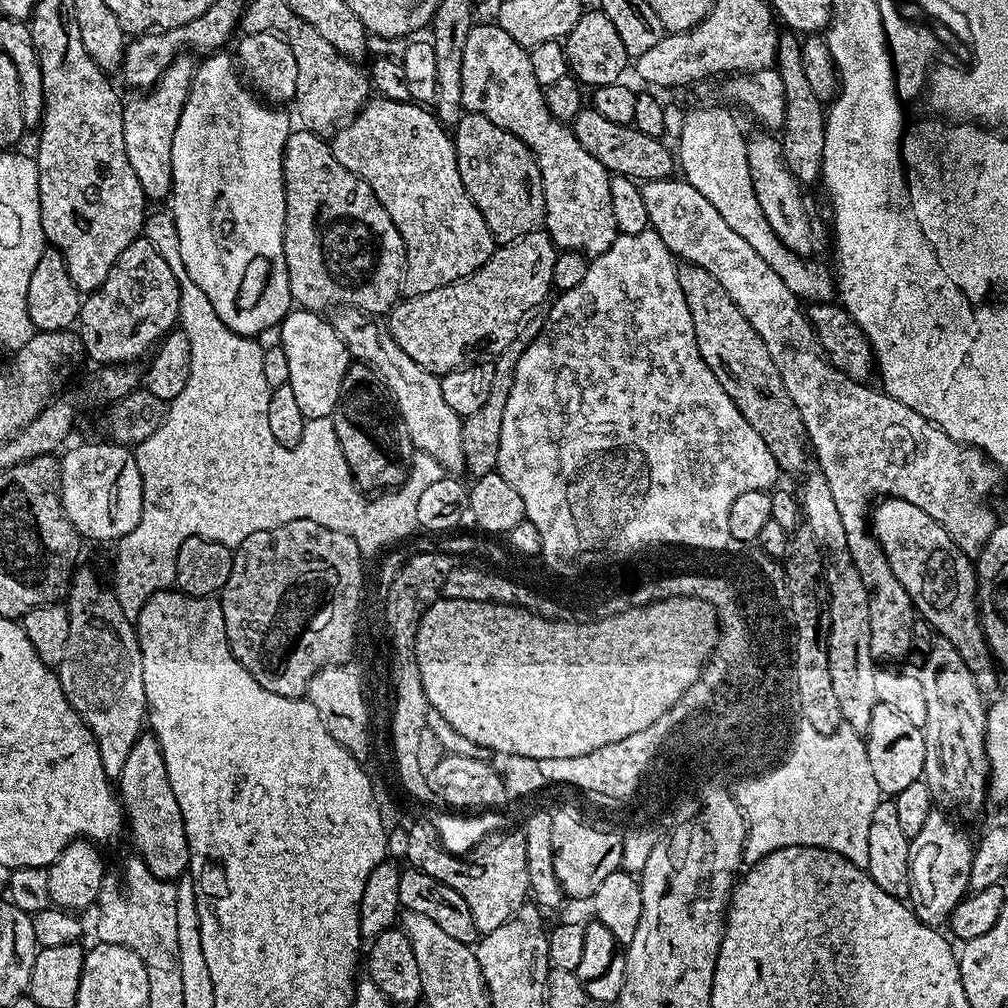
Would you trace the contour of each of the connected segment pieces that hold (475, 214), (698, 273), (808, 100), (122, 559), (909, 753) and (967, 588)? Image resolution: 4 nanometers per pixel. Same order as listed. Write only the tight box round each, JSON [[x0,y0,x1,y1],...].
[[330,99,498,297],[677,261,810,474],[776,35,826,186],[114,211,446,618],[866,703,926,793],[870,499,1000,691]]

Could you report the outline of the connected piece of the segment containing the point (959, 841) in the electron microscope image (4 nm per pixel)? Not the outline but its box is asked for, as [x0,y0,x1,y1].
[910,810,974,926]

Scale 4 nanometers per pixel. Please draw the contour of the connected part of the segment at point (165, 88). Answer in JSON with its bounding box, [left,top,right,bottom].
[122,54,194,201]

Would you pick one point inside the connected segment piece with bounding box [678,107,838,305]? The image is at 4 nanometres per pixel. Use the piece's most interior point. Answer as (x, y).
(713, 149)

